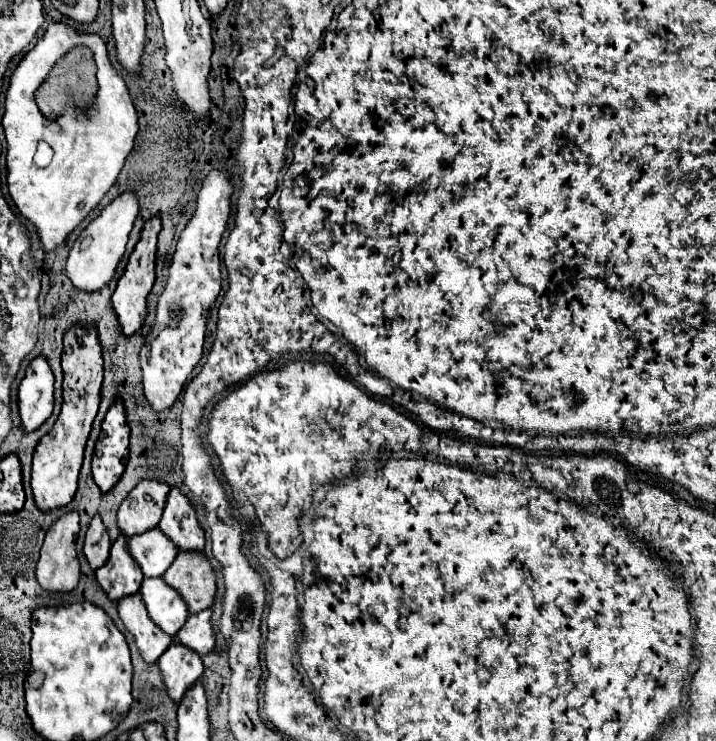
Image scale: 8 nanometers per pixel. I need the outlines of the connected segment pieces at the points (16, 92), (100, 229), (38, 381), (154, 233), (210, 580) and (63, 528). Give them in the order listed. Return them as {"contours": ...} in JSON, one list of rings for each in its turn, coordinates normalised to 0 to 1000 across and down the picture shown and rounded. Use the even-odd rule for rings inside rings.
{"contours":[[[[75,28],[53,53],[50,63],[31,77],[14,101],[14,115],[6,131],[3,174],[8,185],[14,266],[25,285],[50,304],[61,336],[73,339],[106,309],[106,304],[159,250],[173,215],[187,198],[193,155],[173,107],[151,80],[148,58],[134,45],[112,45],[95,31]],[[103,61],[120,61],[131,69],[137,124],[127,143],[92,147],[81,163],[70,163],[50,144],[47,123],[67,104],[78,80],[87,77],[87,72],[95,72]],[[56,190],[64,190],[75,201],[75,212],[67,225],[53,225],[45,215]]],[[[170,258],[154,277],[148,277],[140,290],[109,317],[98,347],[95,347],[95,374],[101,382],[115,393],[137,393],[142,390],[162,366],[162,358],[168,355],[168,347],[173,344],[179,317],[184,312],[184,301],[193,290],[193,266],[187,258]]],[[[61,479],[42,487],[25,528],[25,549],[34,582],[50,582],[70,560],[75,547],[75,506]]],[[[212,293],[201,301],[198,306],[198,314],[196,314],[196,325],[190,328],[182,350],[179,350],[179,358],[173,363],[173,371],[168,374],[165,379],[165,387],[156,398],[156,412],[159,412],[159,420],[165,425],[165,433],[173,444],[176,452],[184,452],[190,449],[198,436],[201,436],[201,428],[204,428],[204,401],[215,385],[215,352],[218,352],[218,325],[221,325],[221,314],[226,309],[226,298],[223,293]]],[[[251,744],[226,779],[260,808],[265,827],[277,827],[299,814],[302,773],[285,746]]],[[[109,692],[87,695],[64,719],[50,762],[53,787],[67,798],[101,798],[109,789],[112,760],[106,749]]]]}

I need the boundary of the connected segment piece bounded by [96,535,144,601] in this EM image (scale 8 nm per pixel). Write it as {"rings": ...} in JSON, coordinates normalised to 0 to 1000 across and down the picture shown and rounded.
{"rings":[[[168,722],[154,741],[154,754],[145,765],[134,768],[134,781],[156,811],[170,808],[173,803],[193,800],[198,789],[198,771],[187,762],[184,752],[176,746],[176,722]]]}

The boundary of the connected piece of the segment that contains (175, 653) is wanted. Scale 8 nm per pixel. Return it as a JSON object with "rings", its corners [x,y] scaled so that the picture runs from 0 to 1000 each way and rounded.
{"rings":[[[240,868],[226,887],[221,889],[226,903],[226,914],[235,930],[235,938],[251,949],[257,935],[271,924],[271,919],[282,911],[282,889],[268,876],[260,876],[249,868]]]}

